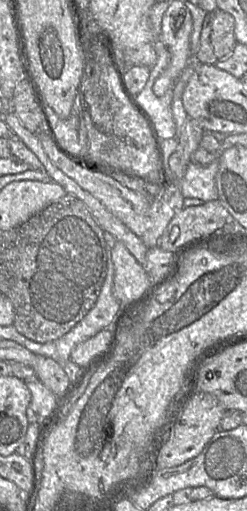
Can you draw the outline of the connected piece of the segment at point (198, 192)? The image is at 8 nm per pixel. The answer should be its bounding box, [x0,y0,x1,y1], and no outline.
[181,158,219,202]

